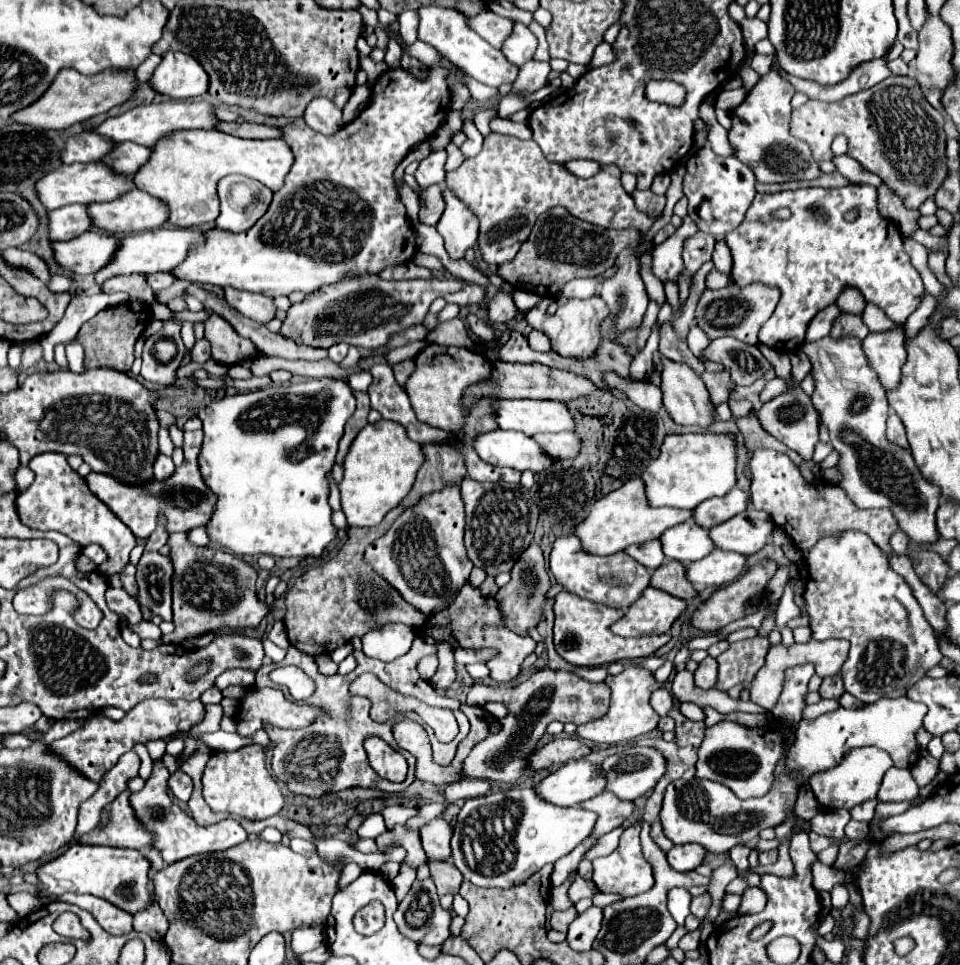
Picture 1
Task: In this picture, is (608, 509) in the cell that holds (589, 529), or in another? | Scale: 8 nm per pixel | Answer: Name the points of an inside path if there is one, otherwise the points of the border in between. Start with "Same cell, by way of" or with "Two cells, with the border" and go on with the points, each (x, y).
Same cell, by way of (598, 519)

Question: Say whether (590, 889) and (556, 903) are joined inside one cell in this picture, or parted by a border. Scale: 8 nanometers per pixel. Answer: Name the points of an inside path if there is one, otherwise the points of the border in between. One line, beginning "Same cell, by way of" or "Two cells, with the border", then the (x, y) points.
Two cells, with the border (572, 878), (572, 885), (571, 887), (569, 887), (569, 892), (567, 893), (567, 895), (569, 896), (571, 903), (574, 904)

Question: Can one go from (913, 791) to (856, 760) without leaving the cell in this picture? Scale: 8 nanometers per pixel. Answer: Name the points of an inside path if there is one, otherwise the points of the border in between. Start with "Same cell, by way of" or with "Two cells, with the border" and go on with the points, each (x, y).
Two cells, with the border (877, 798), (877, 793), (881, 788), (881, 783), (883, 777), (885, 776), (885, 773), (892, 766), (894, 766)

